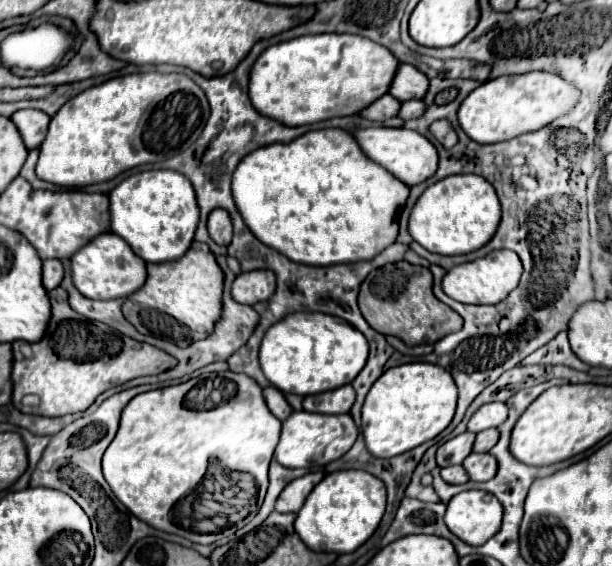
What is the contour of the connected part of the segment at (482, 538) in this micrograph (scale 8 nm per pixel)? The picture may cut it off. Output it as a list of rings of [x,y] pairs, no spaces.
[[[467,490],[449,500],[445,524],[463,542],[481,546],[501,528],[501,516],[503,506],[493,494]]]

